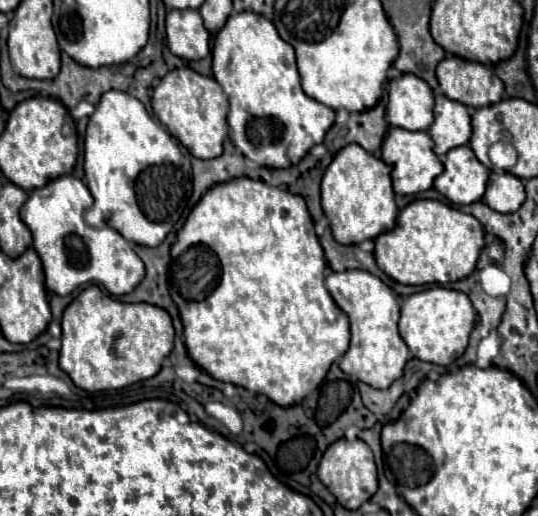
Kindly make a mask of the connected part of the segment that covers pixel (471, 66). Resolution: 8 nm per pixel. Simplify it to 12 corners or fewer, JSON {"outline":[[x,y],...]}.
{"outline":[[456,55],[438,63],[446,97],[494,105],[504,83],[490,67]]}

